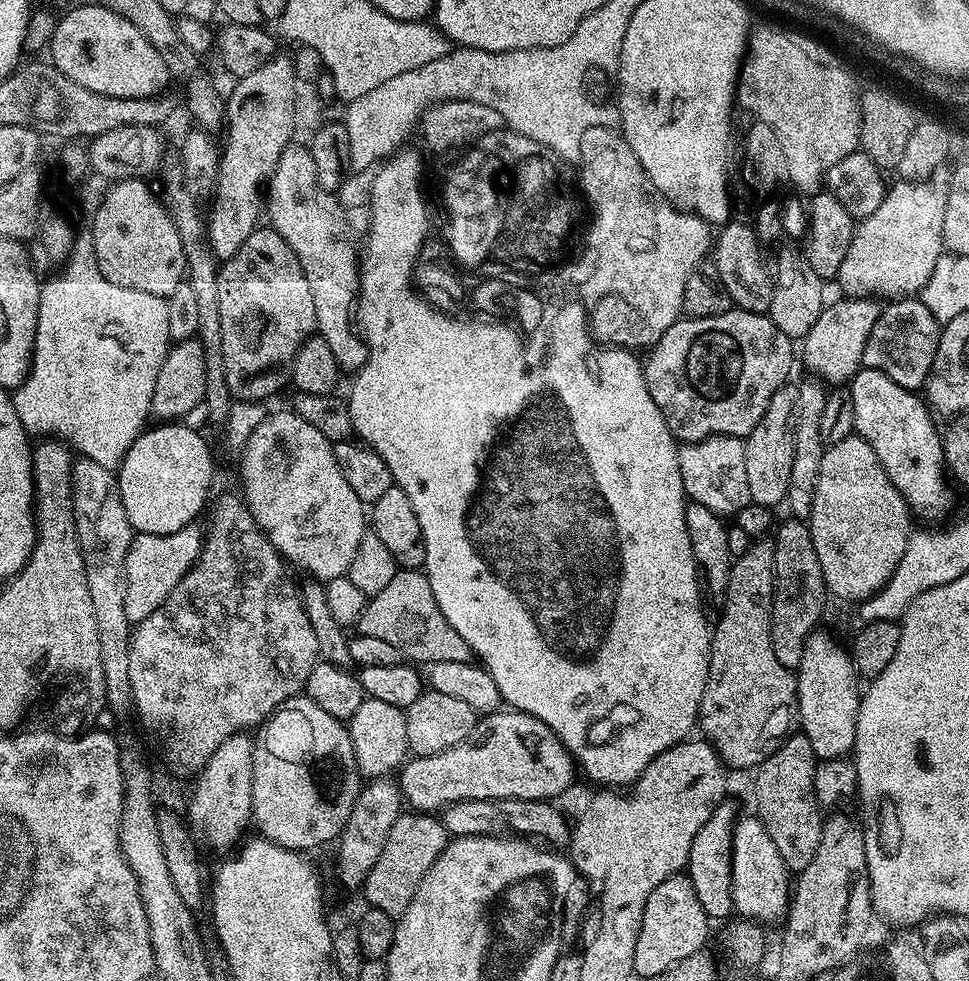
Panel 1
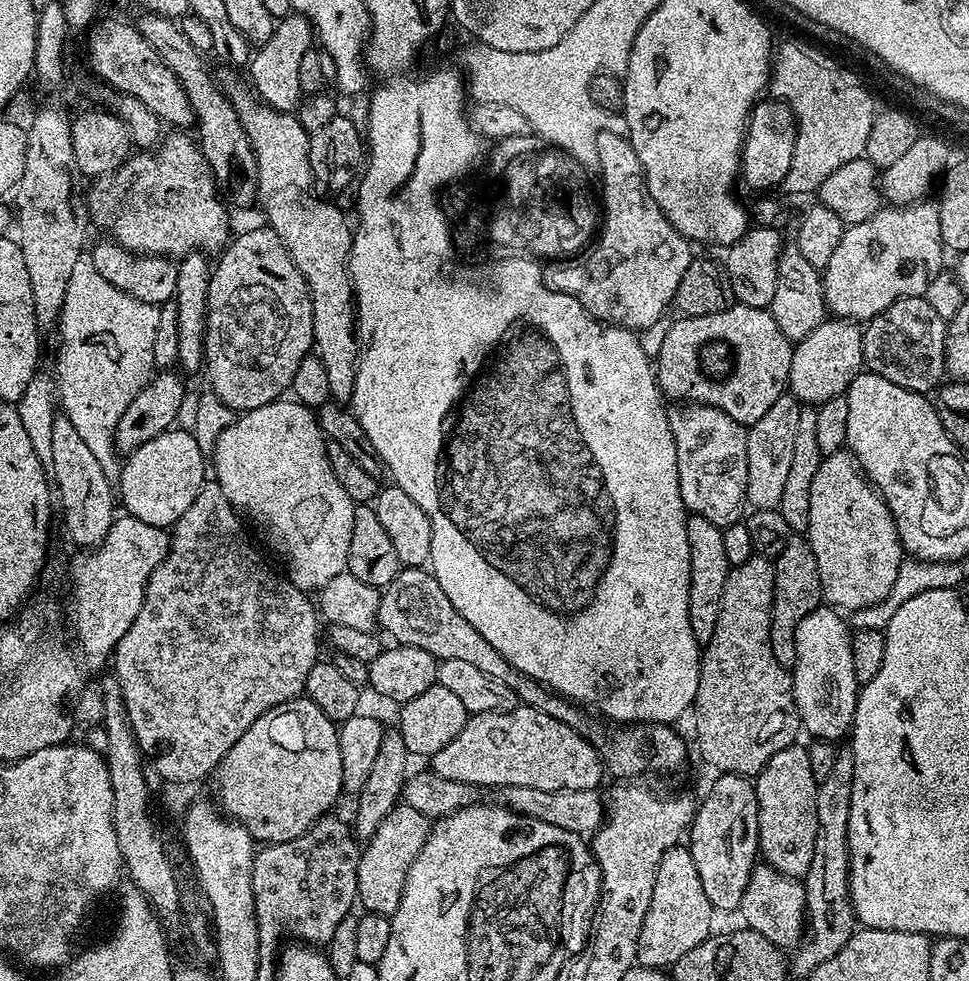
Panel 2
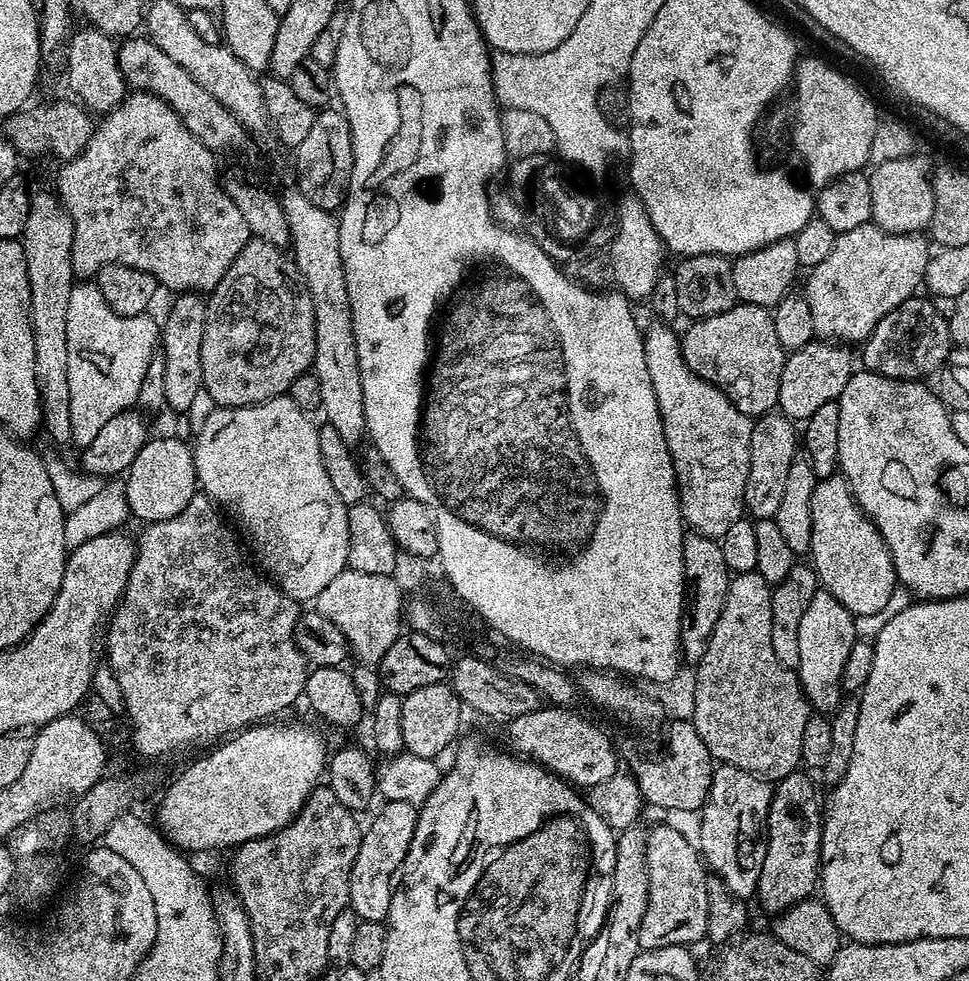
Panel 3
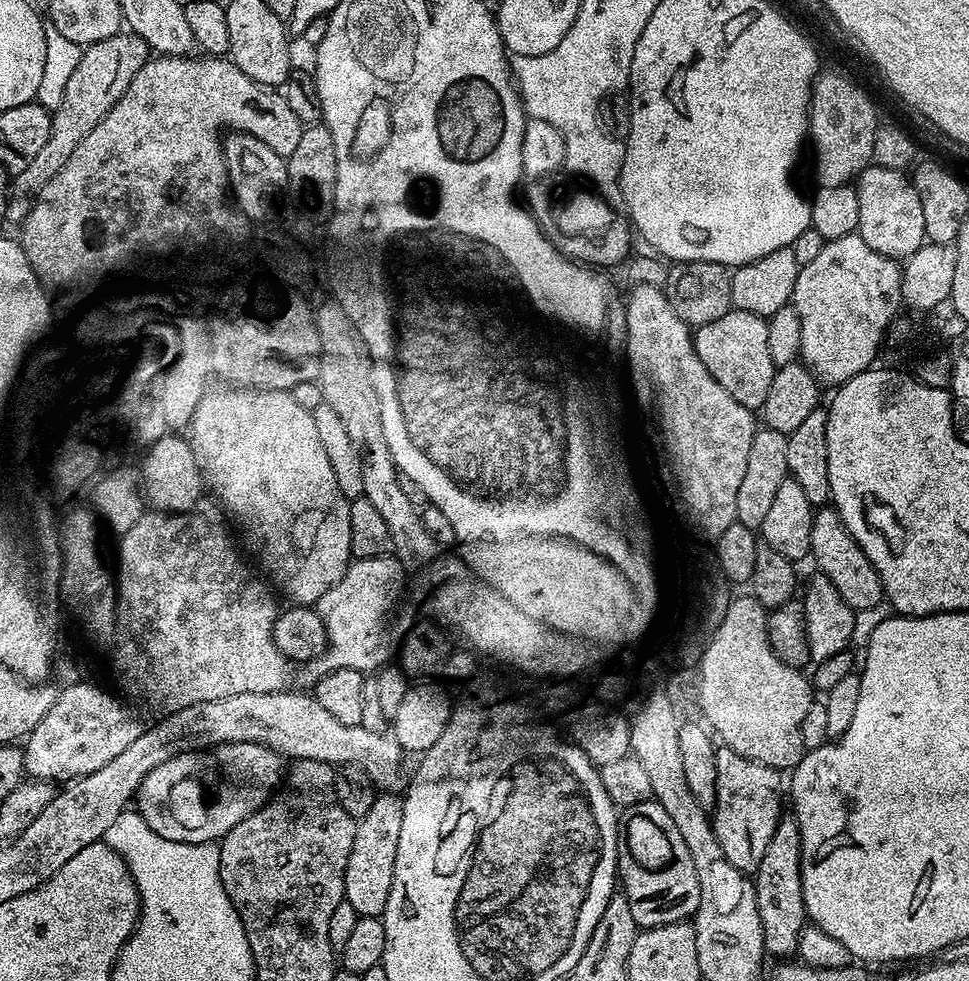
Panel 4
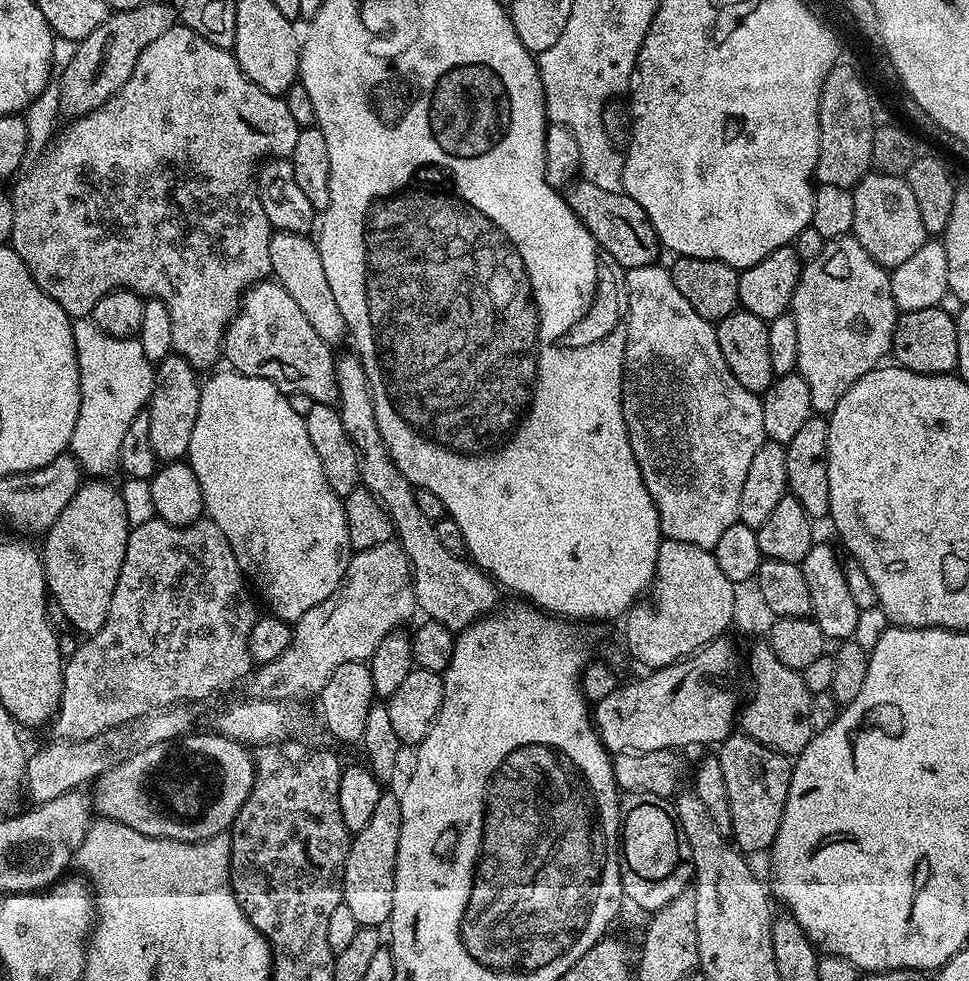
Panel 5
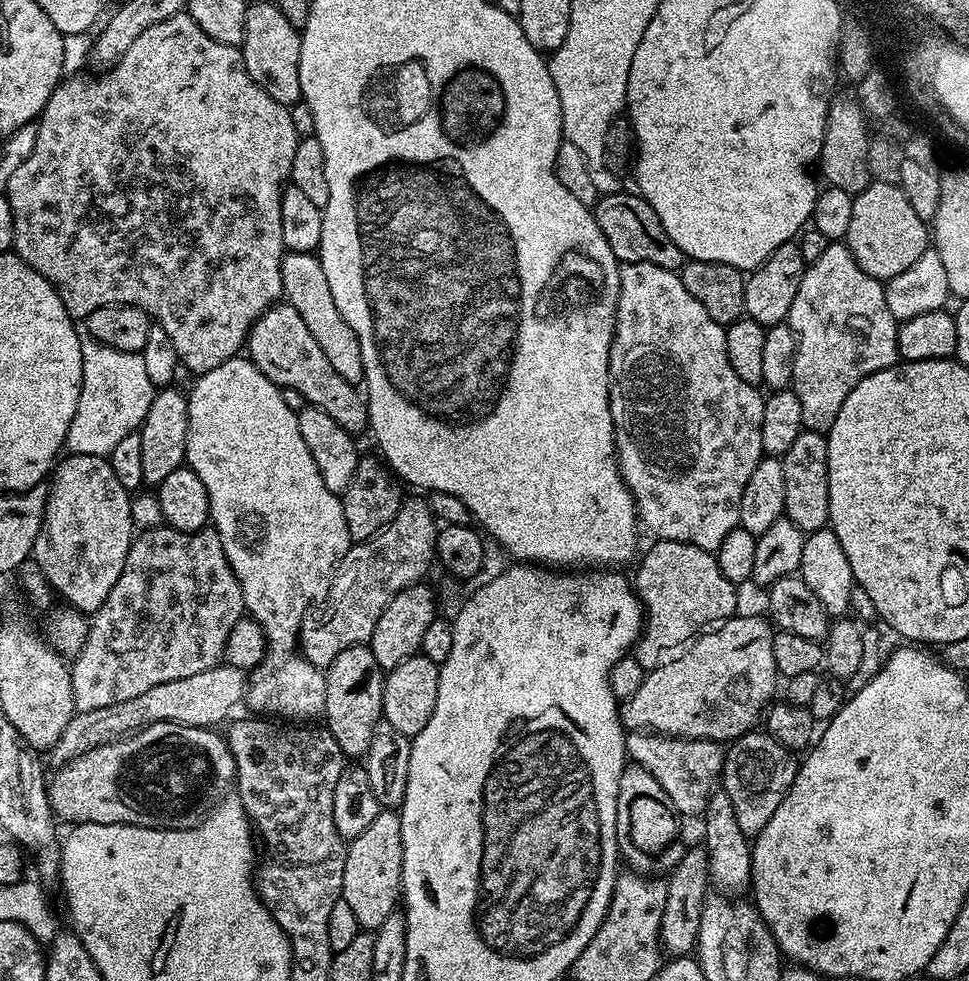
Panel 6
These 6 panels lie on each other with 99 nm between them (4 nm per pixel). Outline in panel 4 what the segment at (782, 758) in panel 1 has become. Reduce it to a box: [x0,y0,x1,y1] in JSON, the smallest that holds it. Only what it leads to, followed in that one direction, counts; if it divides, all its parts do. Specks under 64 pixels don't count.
[754,818,809,957]

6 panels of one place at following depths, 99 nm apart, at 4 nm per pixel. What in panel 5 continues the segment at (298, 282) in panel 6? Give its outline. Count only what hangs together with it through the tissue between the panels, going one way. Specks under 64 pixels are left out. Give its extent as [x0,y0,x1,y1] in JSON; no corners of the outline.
[270,231,349,346]

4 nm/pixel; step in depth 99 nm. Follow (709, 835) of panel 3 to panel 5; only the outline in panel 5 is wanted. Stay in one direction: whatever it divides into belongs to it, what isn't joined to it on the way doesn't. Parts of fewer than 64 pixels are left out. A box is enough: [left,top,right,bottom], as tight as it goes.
[718,734,793,854]

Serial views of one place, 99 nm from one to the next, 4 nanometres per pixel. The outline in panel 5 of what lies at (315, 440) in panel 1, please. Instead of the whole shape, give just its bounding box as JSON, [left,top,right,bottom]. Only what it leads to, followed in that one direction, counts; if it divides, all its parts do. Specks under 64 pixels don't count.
[186,370,353,622]

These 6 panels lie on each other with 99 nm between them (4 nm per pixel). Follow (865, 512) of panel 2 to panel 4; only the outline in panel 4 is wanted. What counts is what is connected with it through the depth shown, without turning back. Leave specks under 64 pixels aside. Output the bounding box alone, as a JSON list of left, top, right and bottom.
[811,506,884,614]

